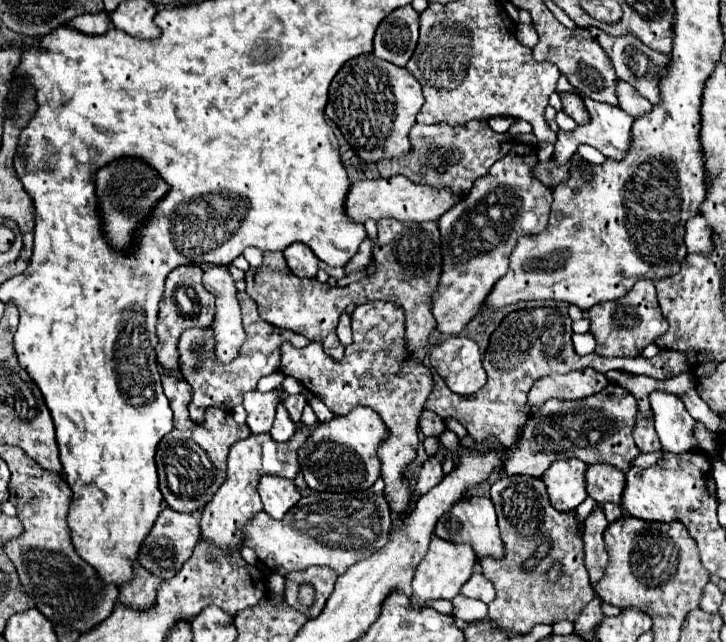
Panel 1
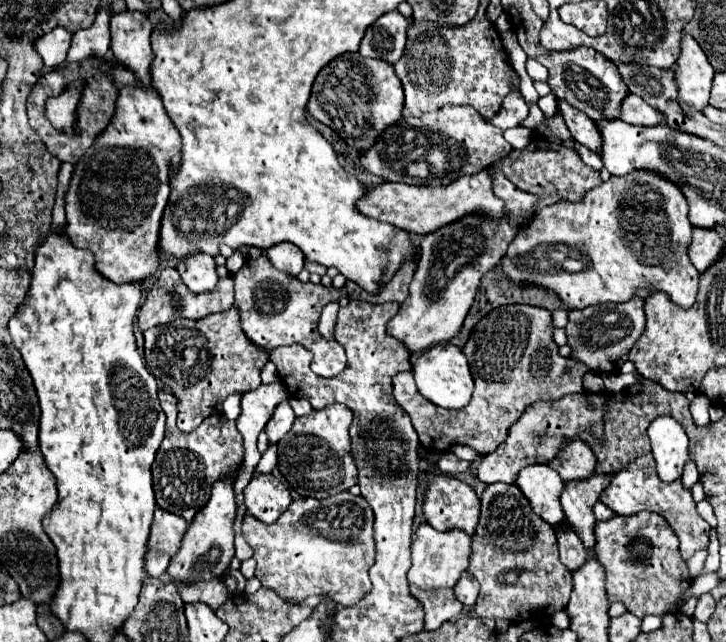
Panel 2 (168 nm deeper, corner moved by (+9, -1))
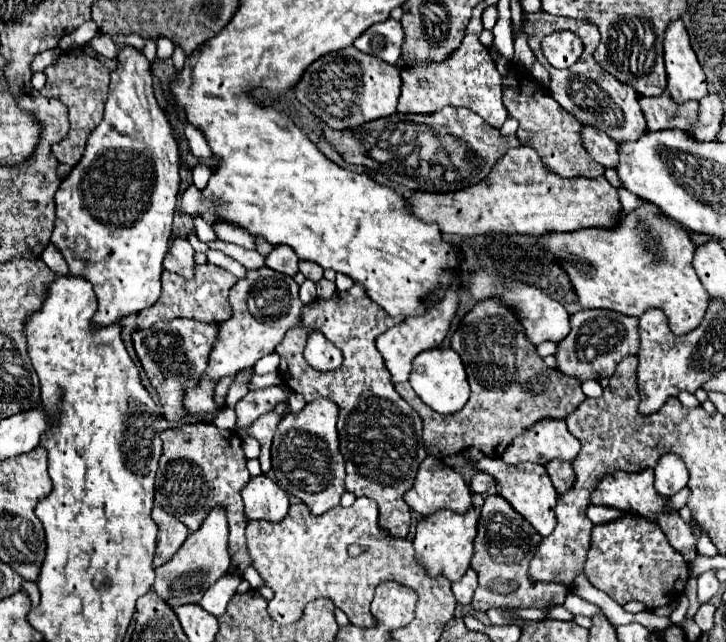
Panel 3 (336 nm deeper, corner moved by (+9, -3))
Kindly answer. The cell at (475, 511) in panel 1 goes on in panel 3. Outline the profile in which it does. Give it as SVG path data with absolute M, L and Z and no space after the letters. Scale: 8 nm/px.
M428 455L420 469L418 475L414 479L414 485L410 491L406 491L404 501L408 503L408 507L420 515L432 515L438 509L452 509L458 513L464 513L472 507L472 495L470 495L470 487L466 485L466 481L448 465L444 465L444 461L436 459L434 455Z

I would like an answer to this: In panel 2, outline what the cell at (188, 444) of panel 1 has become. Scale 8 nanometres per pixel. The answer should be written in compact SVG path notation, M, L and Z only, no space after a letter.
M160 389L158 399L168 421L166 421L166 437L160 449L156 451L156 459L152 463L156 503L160 509L176 513L190 523L194 515L208 503L214 481L218 481L226 473L232 473L242 463L244 455L242 435L236 429L234 421L228 421L224 417L222 421L218 421L214 415L202 421L202 425L196 429L196 435L186 435L176 427L174 395L166 389Z

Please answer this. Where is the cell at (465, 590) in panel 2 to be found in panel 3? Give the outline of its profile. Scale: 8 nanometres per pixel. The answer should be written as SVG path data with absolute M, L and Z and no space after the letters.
M468 569L466 575L464 575L460 581L452 583L452 593L454 593L454 597L456 597L456 601L458 601L460 605L470 605L476 587L478 587L476 571L474 571L474 569Z

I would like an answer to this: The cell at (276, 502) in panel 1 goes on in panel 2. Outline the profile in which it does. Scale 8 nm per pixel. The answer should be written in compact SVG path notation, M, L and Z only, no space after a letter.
M254 475L244 489L248 513L262 523L274 523L288 509L290 501L290 491L274 475Z

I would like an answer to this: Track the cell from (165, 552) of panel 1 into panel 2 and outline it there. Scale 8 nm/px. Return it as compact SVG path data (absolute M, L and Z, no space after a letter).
M156 509L144 555L144 569L150 577L164 577L170 559L180 551L180 541L186 529L188 523L182 517Z

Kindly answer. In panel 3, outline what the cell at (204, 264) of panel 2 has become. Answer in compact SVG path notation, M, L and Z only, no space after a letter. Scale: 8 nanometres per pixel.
M176 237L164 259L164 269L182 277L194 277L194 249L184 237Z

